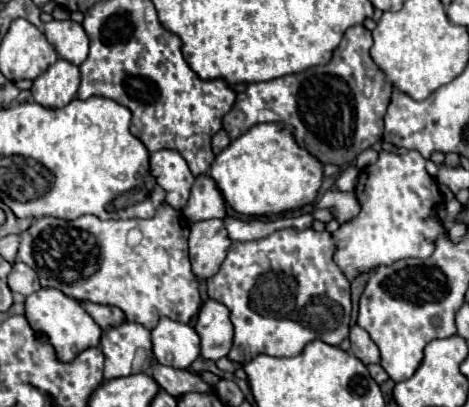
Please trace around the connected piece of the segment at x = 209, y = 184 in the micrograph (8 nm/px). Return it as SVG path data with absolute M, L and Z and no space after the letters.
M201 173L195 177L193 187L191 187L191 195L189 195L189 203L185 209L185 217L195 223L195 221L203 221L209 217L221 217L221 219L229 219L229 205L219 189L219 185L215 183L215 179L209 173Z

